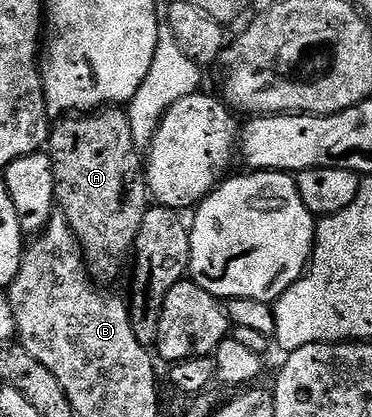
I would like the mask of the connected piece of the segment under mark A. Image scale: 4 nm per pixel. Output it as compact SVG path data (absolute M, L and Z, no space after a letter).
M109 105L91 113L61 119L64 120L57 127L55 124L51 128L46 144L47 154L52 157L55 206L78 241L89 275L97 284L112 283L119 277L124 262L133 254L136 238L142 229L142 217L150 206L148 189L141 175L142 155L130 129L128 112L119 106Z

